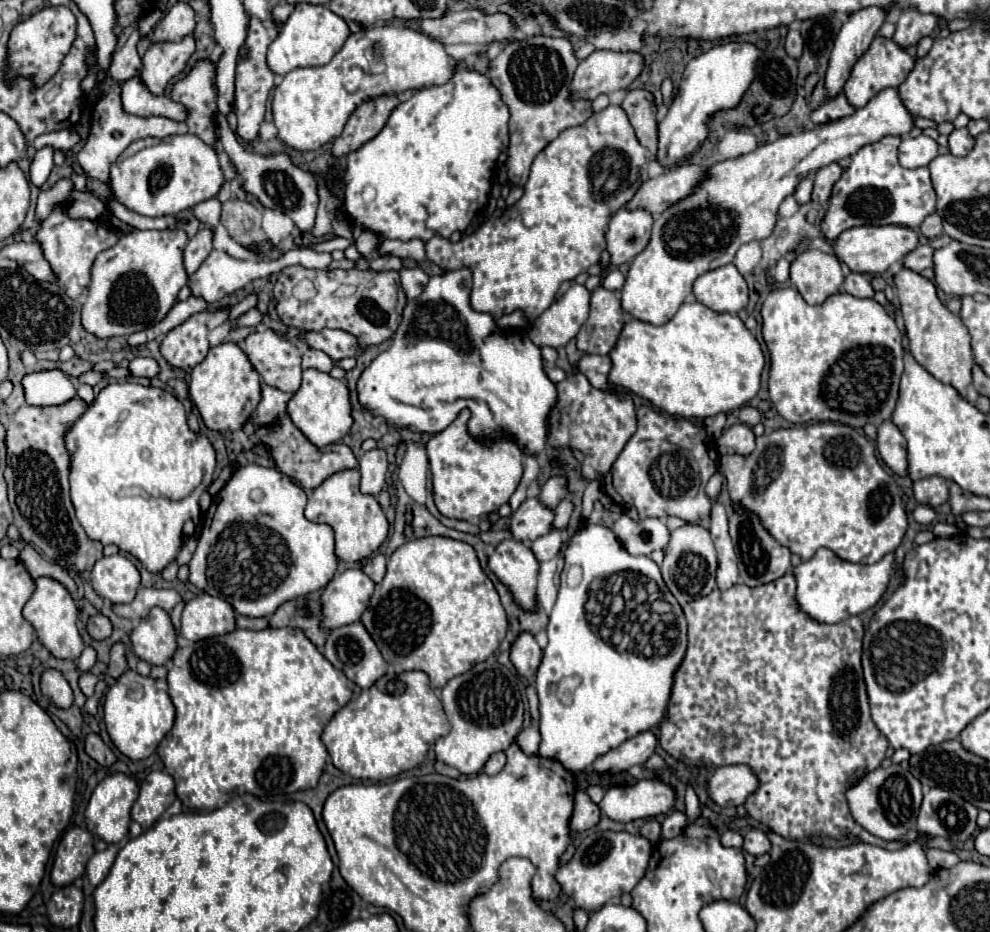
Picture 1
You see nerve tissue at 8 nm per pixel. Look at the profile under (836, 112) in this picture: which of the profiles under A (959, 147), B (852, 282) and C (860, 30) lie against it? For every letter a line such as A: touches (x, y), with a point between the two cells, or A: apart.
A: apart
B: apart
C: touches (836, 95)

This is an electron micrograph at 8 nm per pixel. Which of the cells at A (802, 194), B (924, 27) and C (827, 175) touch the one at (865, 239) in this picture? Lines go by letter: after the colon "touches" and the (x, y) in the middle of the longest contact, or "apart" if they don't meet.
A: apart
B: apart
C: apart

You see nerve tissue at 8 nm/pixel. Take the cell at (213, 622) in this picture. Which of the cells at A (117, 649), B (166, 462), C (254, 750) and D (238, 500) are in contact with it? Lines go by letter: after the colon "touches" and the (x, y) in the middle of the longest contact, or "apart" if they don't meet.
A: apart
B: apart
C: touches (211, 636)
D: touches (223, 600)

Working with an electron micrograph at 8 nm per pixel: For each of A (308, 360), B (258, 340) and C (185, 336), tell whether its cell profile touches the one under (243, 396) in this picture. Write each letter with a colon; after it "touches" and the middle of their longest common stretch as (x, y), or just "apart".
A: apart
B: touches (251, 363)
C: touches (201, 361)

